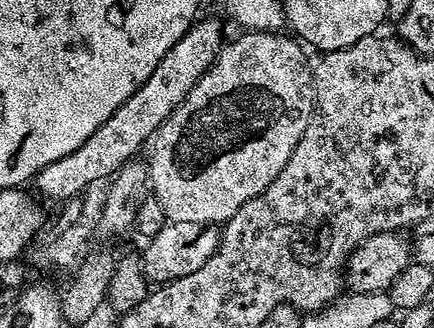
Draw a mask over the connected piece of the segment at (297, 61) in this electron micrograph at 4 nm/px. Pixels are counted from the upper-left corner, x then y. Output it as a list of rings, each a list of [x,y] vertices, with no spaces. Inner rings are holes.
[[[244,30],[239,34],[243,35],[237,36],[232,43],[231,40],[224,42],[219,49],[219,54],[215,57],[215,64],[199,78],[197,85],[193,85],[189,97],[185,97],[183,104],[161,124],[159,130],[153,136],[153,142],[150,144],[149,187],[150,190],[155,190],[152,191],[153,197],[159,202],[161,209],[172,223],[201,223],[204,225],[226,223],[233,217],[233,213],[237,213],[237,209],[241,209],[241,205],[257,198],[275,180],[277,173],[281,173],[281,169],[285,169],[289,157],[293,157],[293,149],[297,149],[297,141],[301,141],[301,137],[309,125],[311,114],[315,112],[313,71],[309,63],[307,67],[307,59],[303,56],[304,48],[287,33]]]

